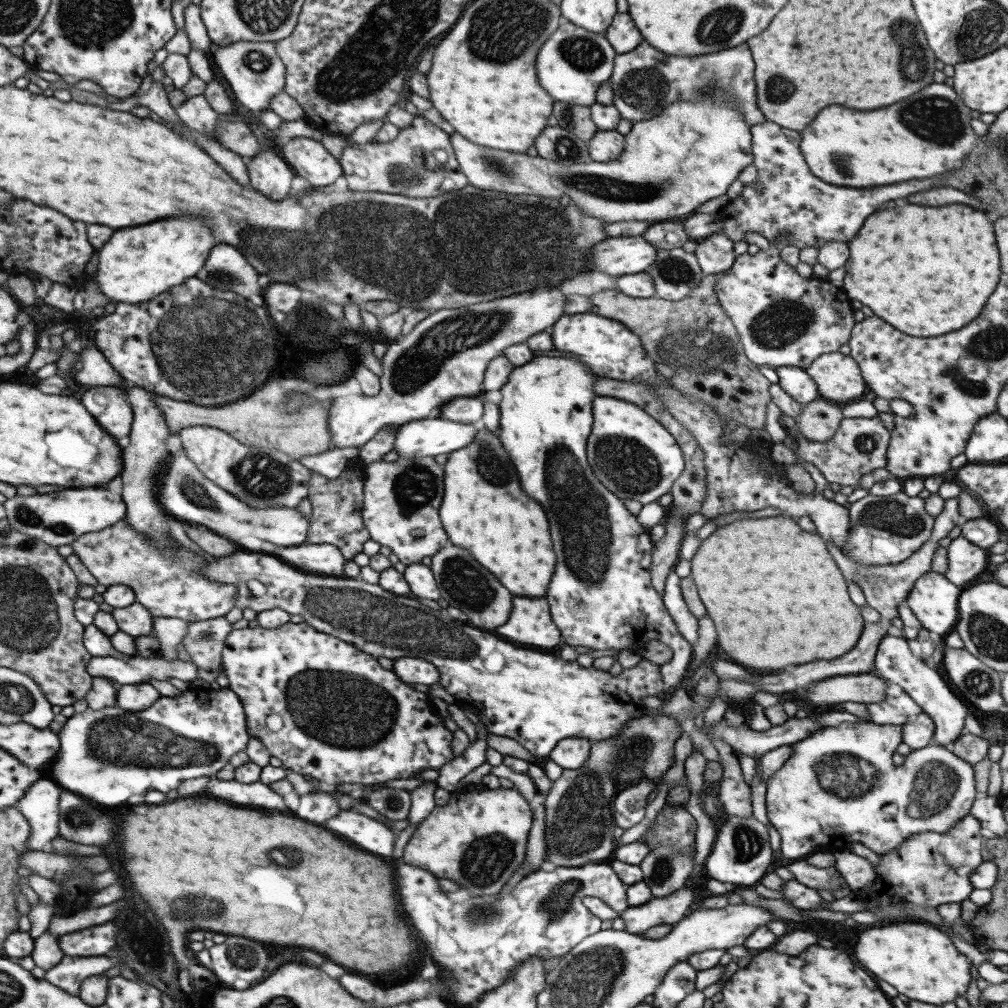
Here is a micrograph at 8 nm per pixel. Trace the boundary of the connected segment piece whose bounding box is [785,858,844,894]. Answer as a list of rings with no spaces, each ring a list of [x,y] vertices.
[[[805,858],[791,861],[785,866],[799,884],[811,889],[824,888],[831,894],[832,891],[839,888],[843,883],[843,877],[837,872],[834,866],[829,868],[815,868],[809,866]]]

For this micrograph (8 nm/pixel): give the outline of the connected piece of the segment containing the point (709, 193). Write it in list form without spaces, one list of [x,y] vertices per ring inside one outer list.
[[[703,96],[701,102],[681,102],[676,100],[671,102],[665,110],[661,112],[661,115],[657,115],[649,120],[641,120],[632,123],[631,130],[624,136],[624,149],[621,154],[615,159],[610,160],[606,164],[596,164],[593,161],[586,163],[577,163],[572,165],[559,165],[554,160],[544,159],[540,156],[529,156],[526,153],[513,152],[499,152],[499,150],[491,150],[491,148],[483,148],[483,146],[477,146],[477,144],[471,144],[467,142],[463,136],[459,134],[451,134],[451,148],[453,149],[454,157],[456,158],[459,170],[465,176],[467,183],[474,188],[481,188],[481,190],[495,190],[495,192],[505,192],[505,194],[533,194],[533,196],[545,196],[545,198],[561,198],[561,196],[568,196],[570,202],[574,204],[583,214],[590,216],[591,218],[598,218],[607,224],[612,222],[623,222],[629,220],[644,220],[644,222],[657,223],[661,221],[685,219],[688,215],[695,213],[697,208],[703,202],[711,198],[717,198],[721,194],[726,194],[727,188],[738,178],[741,170],[744,166],[752,163],[753,157],[751,152],[751,135],[750,128],[737,105],[735,105],[732,98],[718,98],[718,100],[711,100],[712,96]]]

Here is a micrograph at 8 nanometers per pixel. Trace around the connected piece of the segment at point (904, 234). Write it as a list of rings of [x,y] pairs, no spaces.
[[[907,204],[877,210],[867,216],[855,238],[849,242],[849,258],[845,262],[845,278],[841,287],[847,298],[859,300],[863,306],[871,308],[877,318],[909,336],[919,337],[941,336],[971,322],[993,292],[997,280],[999,256],[993,226],[985,214],[963,204],[947,204],[939,208]]]

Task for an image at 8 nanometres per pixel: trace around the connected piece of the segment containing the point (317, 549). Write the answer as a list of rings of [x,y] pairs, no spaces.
[[[304,544],[295,548],[283,548],[275,554],[285,564],[291,564],[303,572],[323,574],[323,576],[341,577],[345,560],[331,544]]]

